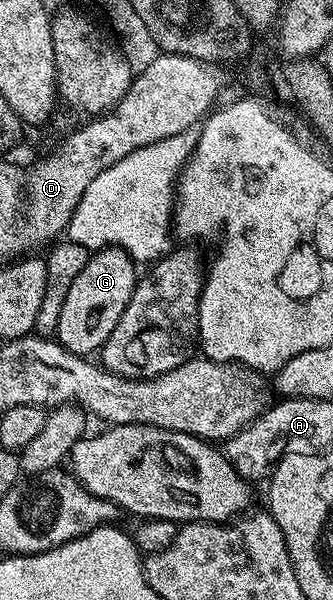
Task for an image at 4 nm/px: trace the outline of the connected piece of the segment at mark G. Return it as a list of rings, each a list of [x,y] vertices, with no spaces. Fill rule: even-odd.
[[[96,249],[88,256],[81,275],[73,279],[73,287],[69,287],[69,295],[65,295],[65,303],[61,307],[57,340],[64,349],[80,355],[91,355],[94,349],[95,352],[102,350],[113,327],[117,327],[121,315],[125,315],[125,307],[129,307],[129,299],[133,295],[137,280],[135,269],[137,269],[136,262],[132,261],[123,249]]]

